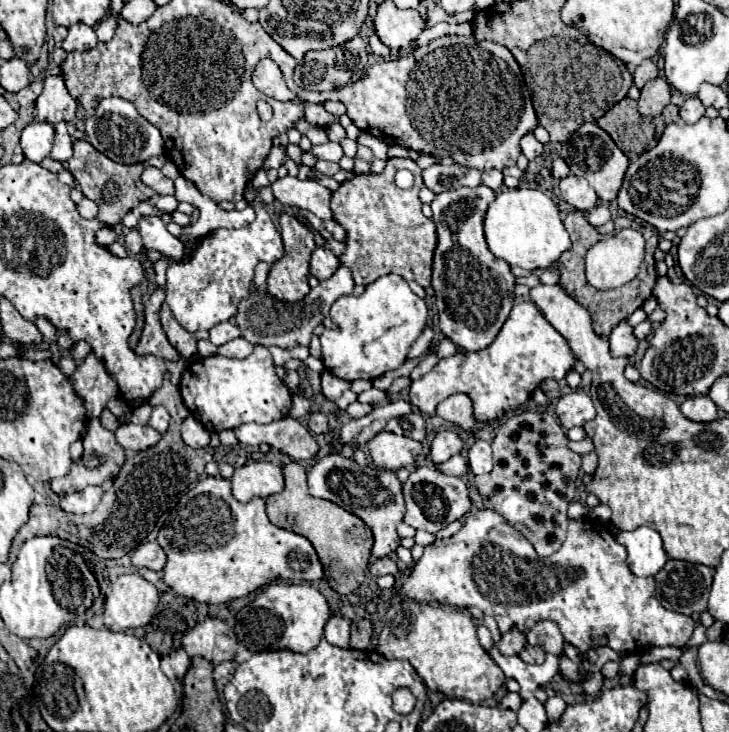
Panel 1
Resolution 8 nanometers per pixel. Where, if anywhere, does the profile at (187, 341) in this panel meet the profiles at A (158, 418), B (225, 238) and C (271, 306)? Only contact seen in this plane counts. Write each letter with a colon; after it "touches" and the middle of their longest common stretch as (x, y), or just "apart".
A: apart
B: touches (177, 319)
C: apart

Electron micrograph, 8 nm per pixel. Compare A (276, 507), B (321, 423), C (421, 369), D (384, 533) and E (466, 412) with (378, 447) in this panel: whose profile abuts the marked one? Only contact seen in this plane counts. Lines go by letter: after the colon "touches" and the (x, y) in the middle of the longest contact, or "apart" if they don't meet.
A: apart
B: apart
C: apart
D: touches (382, 468)
E: apart

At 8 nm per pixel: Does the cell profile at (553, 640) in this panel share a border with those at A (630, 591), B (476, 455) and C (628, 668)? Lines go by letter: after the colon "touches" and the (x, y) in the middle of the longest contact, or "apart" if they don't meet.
A: touches (553, 622)
B: apart
C: apart

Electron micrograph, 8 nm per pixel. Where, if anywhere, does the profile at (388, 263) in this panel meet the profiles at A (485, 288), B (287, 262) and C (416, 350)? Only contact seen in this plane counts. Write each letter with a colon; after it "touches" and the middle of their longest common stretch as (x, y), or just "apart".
A: touches (434, 250)
B: apart
C: apart

